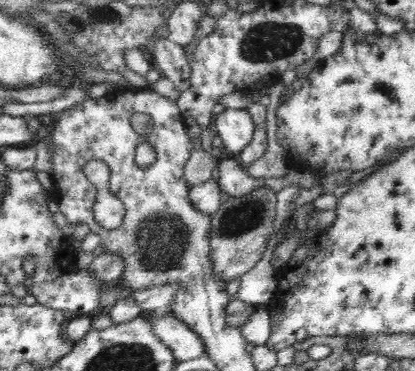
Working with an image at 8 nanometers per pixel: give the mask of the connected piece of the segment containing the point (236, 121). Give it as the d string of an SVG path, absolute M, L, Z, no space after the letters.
M229 107L217 115L215 123L223 147L236 155L251 143L257 127L249 111Z

